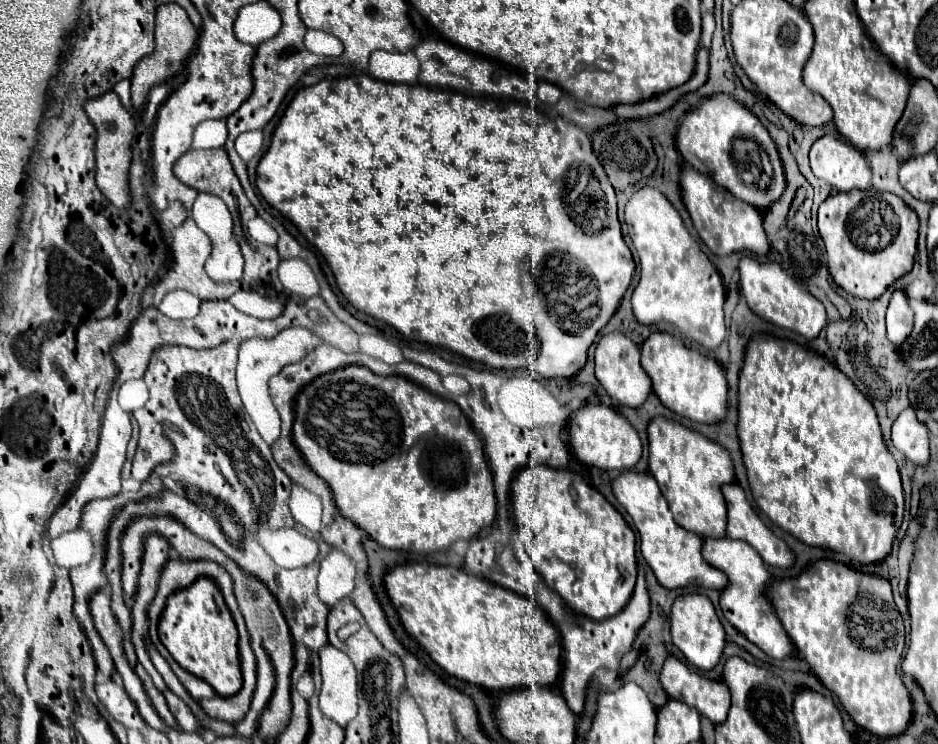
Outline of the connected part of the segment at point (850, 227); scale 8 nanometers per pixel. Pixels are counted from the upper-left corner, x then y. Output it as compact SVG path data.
M875 190L837 192L819 208L819 232L825 242L833 280L857 298L877 298L915 264L919 218L895 194Z

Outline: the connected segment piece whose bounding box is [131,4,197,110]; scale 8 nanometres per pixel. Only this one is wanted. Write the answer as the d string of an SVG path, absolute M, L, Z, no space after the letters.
M161 4L155 16L155 50L151 52L151 56L143 56L143 60L135 64L131 76L131 104L135 110L141 110L145 106L147 94L155 84L171 80L177 74L177 70L183 66L183 62L195 48L195 42L197 30L191 24L187 12L179 4Z

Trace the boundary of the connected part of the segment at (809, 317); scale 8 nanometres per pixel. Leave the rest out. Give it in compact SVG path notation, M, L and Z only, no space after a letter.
M745 256L739 262L739 274L741 274L741 294L745 296L745 300L753 312L757 312L761 318L769 320L771 324L793 330L797 334L803 334L809 340L819 336L819 332L827 324L825 306L813 294L809 294L805 288L801 288L779 264L757 262L757 260Z

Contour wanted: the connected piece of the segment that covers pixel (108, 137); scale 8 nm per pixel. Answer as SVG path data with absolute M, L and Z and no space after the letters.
M105 92L99 98L91 98L85 102L85 112L91 124L97 130L95 138L95 178L97 188L113 202L117 208L129 206L129 186L127 186L127 170L131 162L131 140L135 136L135 118L123 108L119 96L115 92Z

